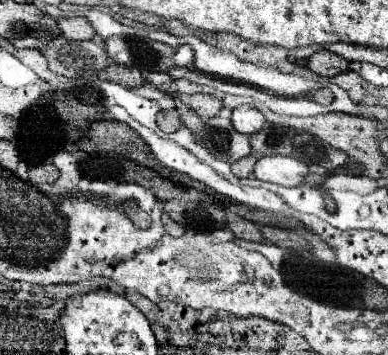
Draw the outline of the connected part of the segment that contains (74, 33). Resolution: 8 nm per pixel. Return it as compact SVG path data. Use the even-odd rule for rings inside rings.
M83 16L63 18L63 20L57 20L57 24L61 30L61 36L65 36L67 40L91 40L95 36L93 26Z

